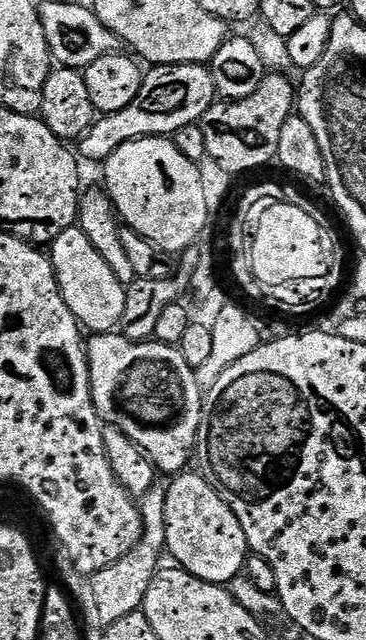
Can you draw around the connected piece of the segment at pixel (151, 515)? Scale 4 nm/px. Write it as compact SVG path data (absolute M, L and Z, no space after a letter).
M162 484L155 485L154 489L150 490L145 494L145 496L141 499L140 502L140 509L142 511L142 538L138 541L137 544L132 548L132 552L128 552L128 556L124 556L120 560L116 562L116 564L112 564L108 568L104 568L100 573L93 575L92 581L94 582L90 586L90 594L92 597L94 597L94 606L96 609L98 609L98 618L100 621L102 621L102 624L109 624L111 622L115 622L116 620L120 620L124 616L128 616L129 614L141 611L142 608L142 601L144 600L144 596L148 592L148 588L152 584L152 580L155 576L158 575L159 569L160 569L160 563L158 561L161 560L162 554L164 558L164 551L166 550L166 491L167 487L165 485L162 486Z

